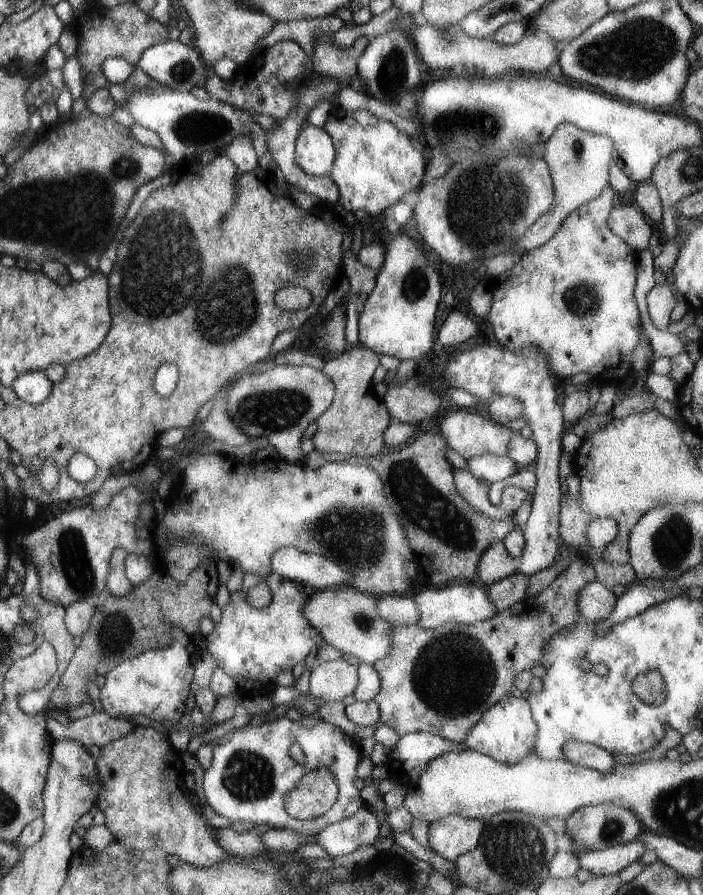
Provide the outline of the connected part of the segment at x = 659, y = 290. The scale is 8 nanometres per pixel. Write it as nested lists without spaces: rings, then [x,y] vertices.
[[[669,273],[665,274],[666,280],[662,284],[655,284],[646,296],[650,320],[660,330],[666,330],[671,322],[670,312],[676,306],[676,292],[667,281]]]

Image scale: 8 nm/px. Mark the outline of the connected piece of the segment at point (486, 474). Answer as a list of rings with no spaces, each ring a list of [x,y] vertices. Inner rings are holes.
[[[484,453],[466,460],[468,461],[468,471],[476,478],[489,483],[503,481],[520,470],[517,464],[508,458],[508,455],[498,456],[492,453]]]

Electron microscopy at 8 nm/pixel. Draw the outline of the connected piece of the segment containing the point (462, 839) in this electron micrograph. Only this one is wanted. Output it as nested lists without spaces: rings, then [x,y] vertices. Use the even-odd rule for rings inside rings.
[[[448,815],[429,826],[429,848],[450,862],[478,846],[486,822],[483,819],[467,819]]]

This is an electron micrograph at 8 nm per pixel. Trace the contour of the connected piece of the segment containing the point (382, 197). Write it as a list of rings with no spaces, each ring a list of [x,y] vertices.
[[[366,109],[345,111],[344,116],[338,118],[330,115],[323,129],[330,135],[336,149],[336,160],[328,176],[337,184],[338,203],[342,208],[350,211],[362,208],[368,216],[376,216],[382,214],[386,208],[394,206],[406,192],[417,190],[423,184],[427,161],[422,157],[422,152],[418,152],[412,145],[411,138],[389,120],[384,120]]]

